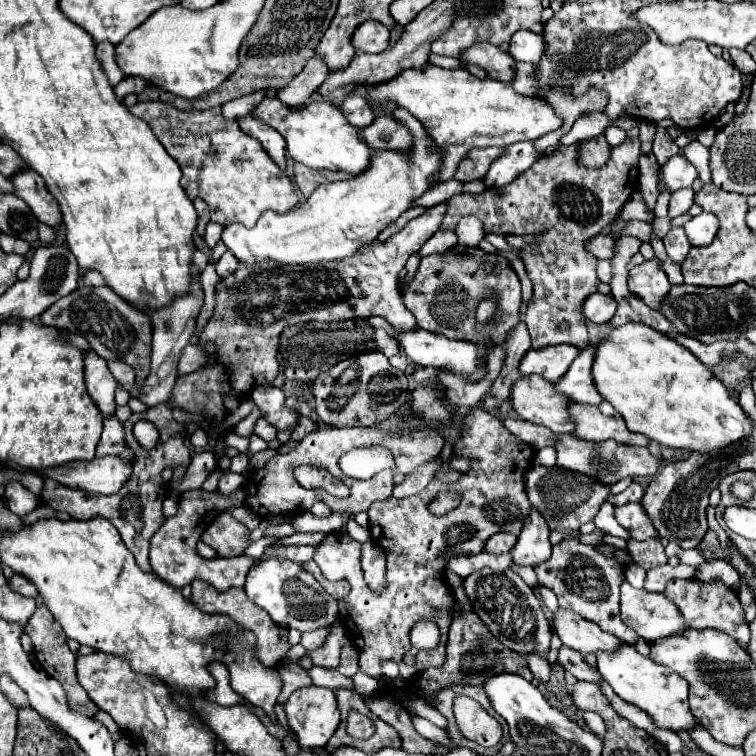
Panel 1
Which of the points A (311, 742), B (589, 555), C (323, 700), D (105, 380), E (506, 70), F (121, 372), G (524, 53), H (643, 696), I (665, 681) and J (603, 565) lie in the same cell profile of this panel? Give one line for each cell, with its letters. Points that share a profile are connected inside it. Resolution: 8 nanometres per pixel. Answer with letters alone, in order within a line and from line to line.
A C
B J
D
E
F
G
H I

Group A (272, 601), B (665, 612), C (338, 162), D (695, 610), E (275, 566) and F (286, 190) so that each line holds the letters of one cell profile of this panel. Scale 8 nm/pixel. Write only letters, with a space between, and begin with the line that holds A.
A E
B
C
D
F

